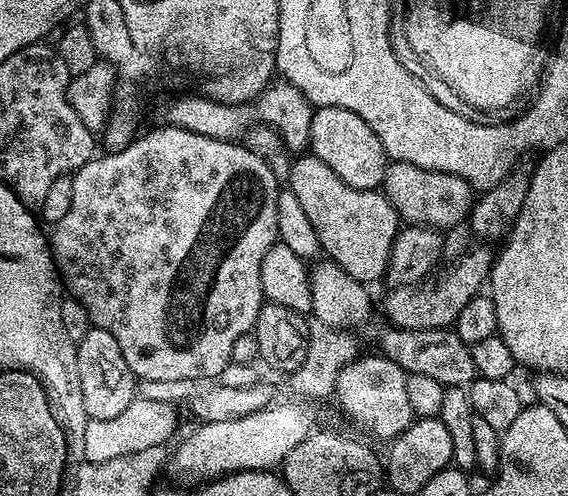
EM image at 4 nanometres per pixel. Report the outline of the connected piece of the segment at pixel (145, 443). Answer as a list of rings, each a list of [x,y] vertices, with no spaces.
[[[136,398],[116,418],[89,420],[84,426],[84,442],[80,449],[87,464],[100,464],[136,450],[149,450],[152,446],[170,444],[178,428],[178,412],[166,400],[142,400]]]

